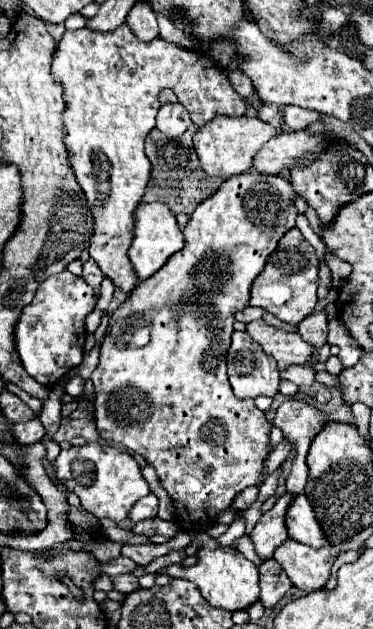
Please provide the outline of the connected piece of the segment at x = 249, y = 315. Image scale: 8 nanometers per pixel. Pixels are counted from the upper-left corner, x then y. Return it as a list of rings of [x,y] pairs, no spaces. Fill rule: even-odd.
[[[246,306],[244,310],[236,312],[236,320],[248,324],[248,322],[252,322],[252,320],[260,320],[262,314],[264,314],[264,310],[256,310],[256,308],[252,308],[252,306]]]

